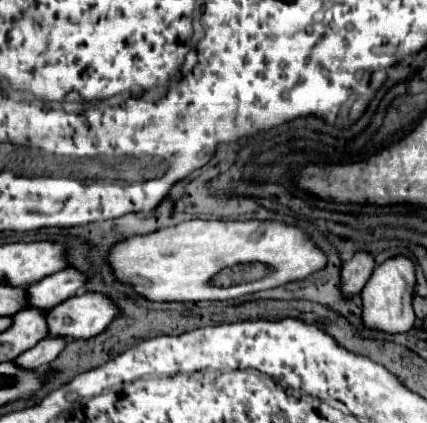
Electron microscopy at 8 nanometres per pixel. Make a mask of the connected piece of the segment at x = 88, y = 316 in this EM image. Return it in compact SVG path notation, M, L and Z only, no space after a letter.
M82 293L48 311L48 335L64 339L90 339L102 333L116 315L118 309L106 295Z

